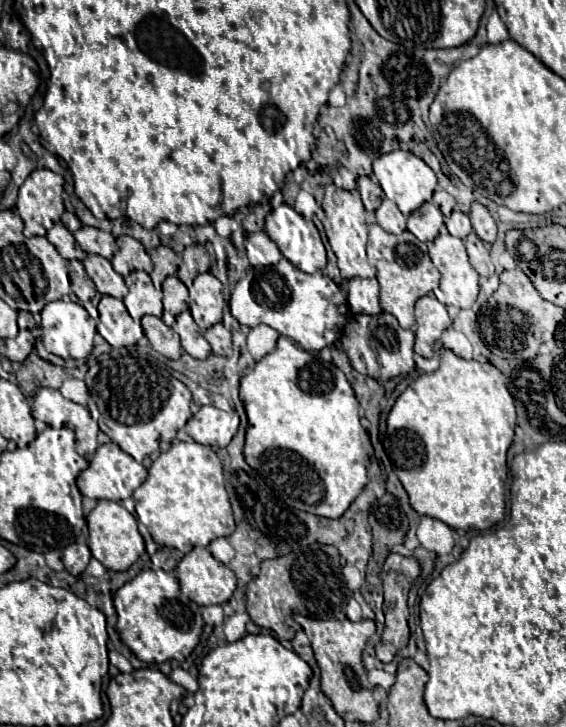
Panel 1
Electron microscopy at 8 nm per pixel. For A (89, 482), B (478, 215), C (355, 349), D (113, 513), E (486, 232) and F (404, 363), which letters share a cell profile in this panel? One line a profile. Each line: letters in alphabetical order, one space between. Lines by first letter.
A
B E
C F
D

